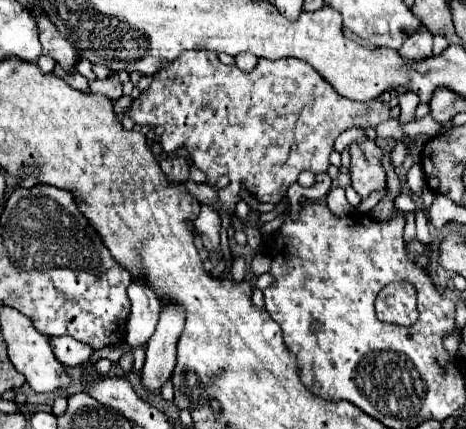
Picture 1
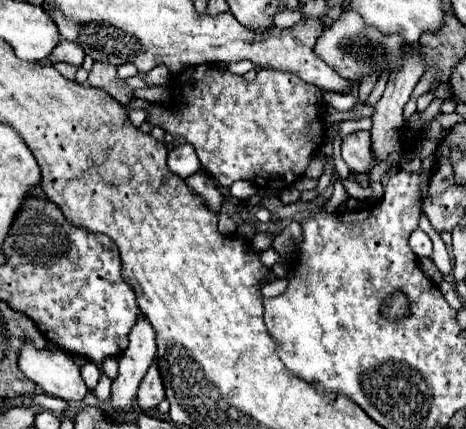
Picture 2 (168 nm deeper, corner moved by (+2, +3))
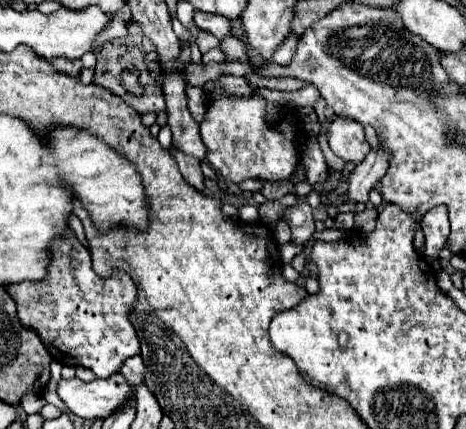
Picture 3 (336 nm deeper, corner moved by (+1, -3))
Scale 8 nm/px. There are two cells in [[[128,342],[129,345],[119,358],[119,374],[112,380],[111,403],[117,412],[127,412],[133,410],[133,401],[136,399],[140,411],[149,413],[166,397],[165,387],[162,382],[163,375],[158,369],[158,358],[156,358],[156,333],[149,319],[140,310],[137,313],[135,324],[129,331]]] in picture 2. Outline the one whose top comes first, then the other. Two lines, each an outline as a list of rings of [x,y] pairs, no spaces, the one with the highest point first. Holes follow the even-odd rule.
[[[140,310],[129,331],[128,342],[129,345],[119,358],[119,374],[112,380],[110,399],[117,412],[133,410],[139,383],[156,357],[156,333]]]
[[[155,357],[145,376],[143,376],[143,380],[139,383],[139,389],[137,389],[136,401],[140,411],[149,413],[166,398],[162,379],[163,375],[158,369],[158,358]]]

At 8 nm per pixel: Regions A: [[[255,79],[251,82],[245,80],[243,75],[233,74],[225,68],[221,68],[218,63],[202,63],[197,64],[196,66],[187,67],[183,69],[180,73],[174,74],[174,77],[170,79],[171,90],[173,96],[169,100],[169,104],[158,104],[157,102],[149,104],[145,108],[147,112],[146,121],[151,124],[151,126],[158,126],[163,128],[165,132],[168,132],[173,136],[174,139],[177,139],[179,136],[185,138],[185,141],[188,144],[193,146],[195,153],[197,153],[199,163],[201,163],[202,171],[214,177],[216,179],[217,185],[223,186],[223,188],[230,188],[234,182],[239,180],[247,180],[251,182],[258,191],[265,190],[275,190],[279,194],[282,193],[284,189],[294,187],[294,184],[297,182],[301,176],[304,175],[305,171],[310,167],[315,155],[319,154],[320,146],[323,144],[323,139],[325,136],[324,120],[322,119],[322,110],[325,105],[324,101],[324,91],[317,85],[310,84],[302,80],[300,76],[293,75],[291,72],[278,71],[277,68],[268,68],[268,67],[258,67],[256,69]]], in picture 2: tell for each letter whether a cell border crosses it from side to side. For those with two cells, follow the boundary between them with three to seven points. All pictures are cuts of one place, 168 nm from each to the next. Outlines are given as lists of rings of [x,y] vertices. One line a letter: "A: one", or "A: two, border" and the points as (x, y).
A: one

